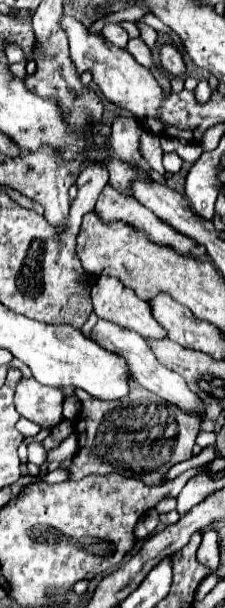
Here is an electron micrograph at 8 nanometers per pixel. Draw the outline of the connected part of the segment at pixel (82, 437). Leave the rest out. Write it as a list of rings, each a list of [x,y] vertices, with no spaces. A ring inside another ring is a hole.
[[[75,391],[75,395],[81,399],[81,413],[75,421],[75,429],[79,431],[79,451],[69,467],[71,479],[83,477],[83,469],[111,469],[109,457],[113,457],[113,463],[133,467],[145,485],[159,485],[175,463],[191,457],[201,425],[201,421],[195,421],[195,417],[187,417],[171,405],[131,407],[129,403],[121,401],[95,401],[95,397],[83,391]],[[139,427],[165,427],[165,437],[159,441],[139,441]]]

